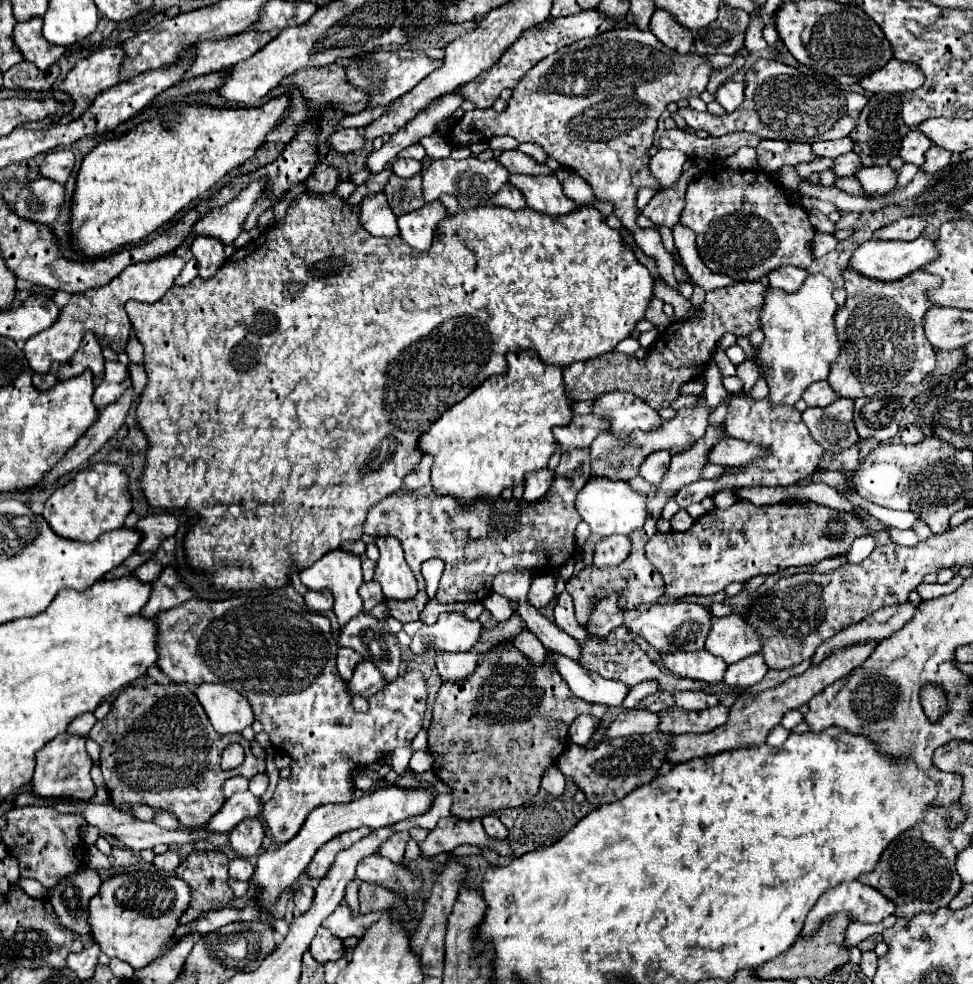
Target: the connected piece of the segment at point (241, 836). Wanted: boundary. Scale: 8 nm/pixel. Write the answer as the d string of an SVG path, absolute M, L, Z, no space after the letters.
M249 818L237 824L237 828L233 828L233 832L229 834L229 844L237 856L249 858L259 854L263 836L265 836L265 828L259 822L259 818Z

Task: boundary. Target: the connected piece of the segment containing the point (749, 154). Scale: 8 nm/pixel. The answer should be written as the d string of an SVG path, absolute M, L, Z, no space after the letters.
M741 148L737 154L728 157L725 163L731 170L749 170L749 168L755 168L757 166L755 148Z

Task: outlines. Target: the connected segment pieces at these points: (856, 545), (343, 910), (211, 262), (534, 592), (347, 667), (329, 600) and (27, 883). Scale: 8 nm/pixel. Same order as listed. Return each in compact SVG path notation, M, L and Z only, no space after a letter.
M861 536L861 538L855 538L849 554L847 554L847 562L849 564L859 564L863 562L875 548L875 538L873 536Z
M339 906L329 918L323 920L323 928L329 928L337 938L349 938L349 936L355 936L355 938L363 938L367 928L373 926L385 912L373 912L373 914L367 914L367 916L357 916L357 918L351 918L351 910L347 906Z
M199 234L193 242L191 242L191 252L195 256L195 260L199 262L199 276L201 278L209 278L213 276L223 262L227 260L225 256L225 244L213 236L203 236Z
M537 574L533 578L533 584L531 584L531 592L529 592L529 602L541 610L545 608L551 600L555 598L555 582L553 582L553 576L551 574Z
M339 648L337 654L337 670L341 674L343 680L349 680L349 676L353 674L353 668L361 662L361 656L357 656L357 652L349 650L349 648Z
M307 590L305 604L307 604L309 610L323 614L323 612L327 612L327 610L333 608L333 594L329 590L319 590L319 592Z
M21 878L17 884L23 886L25 892L27 892L31 898L43 898L43 896L47 896L47 890L45 890L37 880L23 880L23 878Z

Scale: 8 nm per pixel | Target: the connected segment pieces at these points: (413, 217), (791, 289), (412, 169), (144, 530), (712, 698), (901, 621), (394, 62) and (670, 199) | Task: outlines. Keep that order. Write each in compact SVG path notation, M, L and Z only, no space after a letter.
M435 200L431 204L425 204L419 210L413 210L409 214L403 214L397 218L399 230L401 230L401 238L413 246L419 252L427 252L431 248L435 230L439 226L441 220L445 220L449 214L445 210L445 206Z
M781 266L773 272L769 272L769 286L781 288L789 294L795 294L803 286L807 276L809 276L807 270L801 270L797 266Z
M395 158L391 164L391 170L401 178L409 178L409 176L419 174L423 166L419 160L413 160L413 158Z
M151 514L141 518L135 524L135 530L141 534L137 552L155 552L157 546L175 534L179 522L171 514Z
M689 690L689 692L675 692L675 706L683 708L683 710L705 710L705 708L713 708L719 704L717 696L715 694L709 694L709 692L695 692L695 690Z
M911 600L907 604L895 604L895 606L885 606L873 612L873 616L867 616L865 620L841 630L835 638L825 640L821 648L813 654L813 664L819 664L833 648L843 648L849 644L863 644L867 640L883 640L889 638L893 632L897 632L901 626L905 626L913 614L917 612L917 604Z
M383 48L383 50L375 50L375 52L355 56L351 60L343 60L347 80L353 86L363 88L371 96L369 108L373 108L373 106L389 106L399 96L403 96L411 88L415 88L425 76L429 76L429 72L433 72L435 68L441 68L441 64L443 64L443 60L429 58L421 50L415 52L415 50L405 50L405 48Z
M687 172L681 176L675 188L657 192L653 200L643 208L643 214L655 224L673 228L679 222L679 216L685 204L685 190L687 190Z

